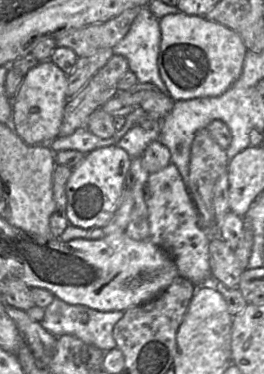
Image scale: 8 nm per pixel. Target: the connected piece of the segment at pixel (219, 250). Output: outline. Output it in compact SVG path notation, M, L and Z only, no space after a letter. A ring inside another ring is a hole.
M214 238L210 244L212 276L228 288L239 288L243 269L240 267L235 251L222 239Z

